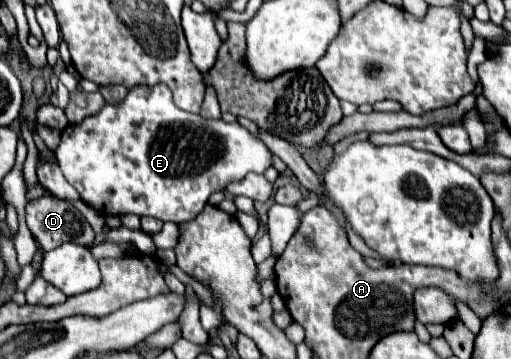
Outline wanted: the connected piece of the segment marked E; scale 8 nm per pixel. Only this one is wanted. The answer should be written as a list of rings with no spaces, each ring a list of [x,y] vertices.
[[[158,83],[154,87],[138,85],[128,91],[122,103],[106,103],[96,115],[68,125],[62,131],[56,159],[68,183],[80,193],[80,199],[104,215],[134,213],[138,217],[148,215],[160,221],[186,223],[196,219],[208,197],[224,191],[230,181],[240,181],[246,173],[264,173],[270,167],[272,153],[238,123],[208,121],[200,115],[180,111],[172,101],[168,85]]]

